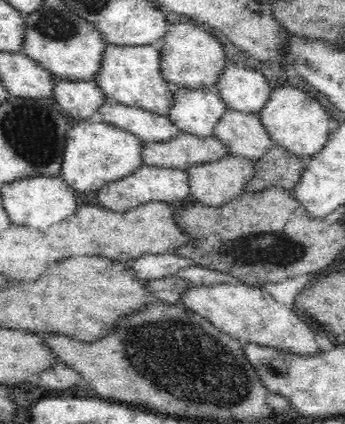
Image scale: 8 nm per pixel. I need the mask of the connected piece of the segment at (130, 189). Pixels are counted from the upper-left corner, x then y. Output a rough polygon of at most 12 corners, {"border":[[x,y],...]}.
{"border":[[141,164],[100,187],[97,201],[124,212],[189,199],[185,169]]}

